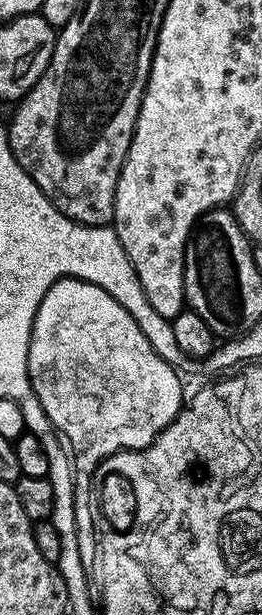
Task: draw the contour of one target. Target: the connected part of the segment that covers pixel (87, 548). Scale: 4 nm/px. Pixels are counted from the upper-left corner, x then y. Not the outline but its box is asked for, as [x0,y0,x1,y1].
[27,279,185,568]

